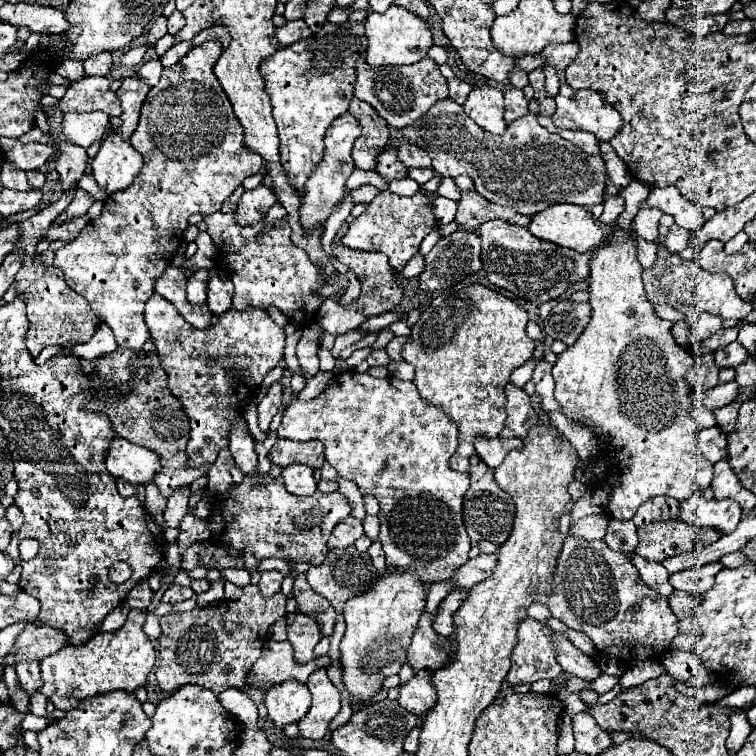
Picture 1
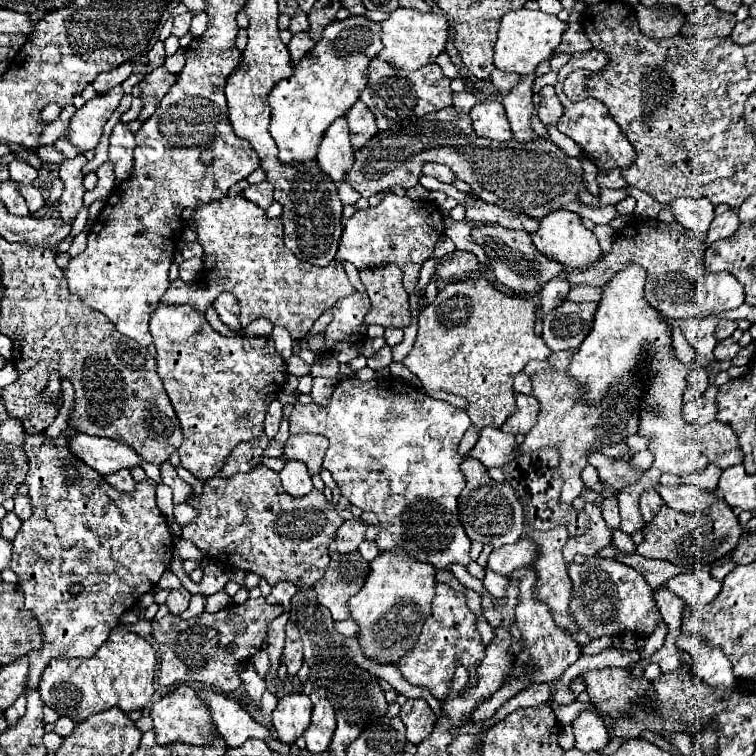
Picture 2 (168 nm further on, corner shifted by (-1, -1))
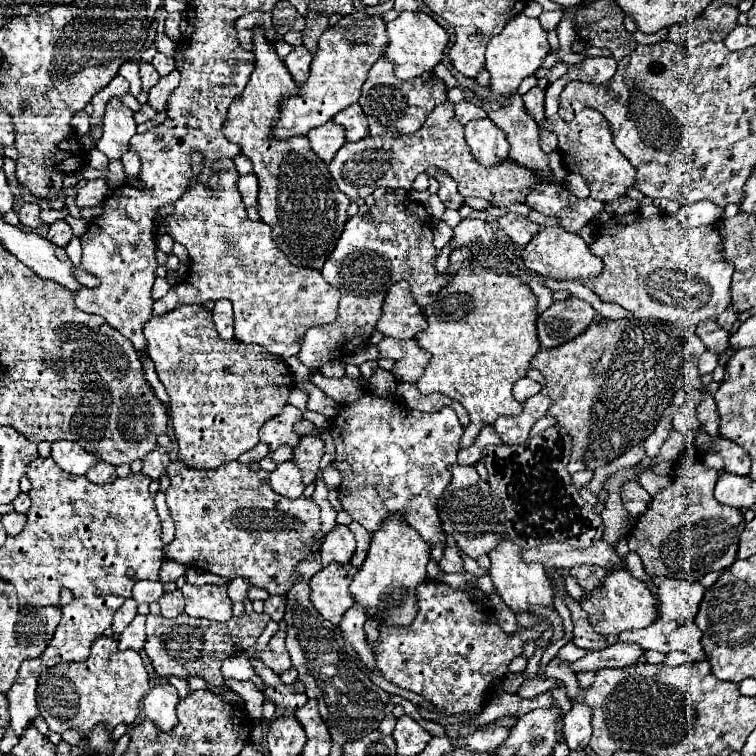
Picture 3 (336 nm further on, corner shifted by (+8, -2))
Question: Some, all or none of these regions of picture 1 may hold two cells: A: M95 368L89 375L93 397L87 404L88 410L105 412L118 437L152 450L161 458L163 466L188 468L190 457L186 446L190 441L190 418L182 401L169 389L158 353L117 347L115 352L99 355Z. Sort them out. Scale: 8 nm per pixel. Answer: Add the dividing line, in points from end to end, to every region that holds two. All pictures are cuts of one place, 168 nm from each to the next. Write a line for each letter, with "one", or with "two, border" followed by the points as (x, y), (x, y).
A: one

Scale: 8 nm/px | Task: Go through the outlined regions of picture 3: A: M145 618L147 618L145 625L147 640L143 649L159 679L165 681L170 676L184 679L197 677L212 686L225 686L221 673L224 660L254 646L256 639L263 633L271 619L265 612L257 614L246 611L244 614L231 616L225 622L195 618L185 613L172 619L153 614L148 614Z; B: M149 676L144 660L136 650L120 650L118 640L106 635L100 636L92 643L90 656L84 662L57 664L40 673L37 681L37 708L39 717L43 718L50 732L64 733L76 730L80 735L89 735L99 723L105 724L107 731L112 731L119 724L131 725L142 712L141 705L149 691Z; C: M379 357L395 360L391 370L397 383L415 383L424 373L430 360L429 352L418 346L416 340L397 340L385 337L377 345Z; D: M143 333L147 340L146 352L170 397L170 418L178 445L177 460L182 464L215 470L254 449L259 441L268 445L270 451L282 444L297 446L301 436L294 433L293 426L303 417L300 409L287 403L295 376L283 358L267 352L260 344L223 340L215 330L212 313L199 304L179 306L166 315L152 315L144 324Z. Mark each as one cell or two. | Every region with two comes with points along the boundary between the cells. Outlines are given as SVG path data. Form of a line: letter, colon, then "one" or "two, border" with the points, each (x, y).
A: one
B: one
C: one
D: two, border (287, 403), (279, 413), (270, 417), (259, 428), (259, 440)

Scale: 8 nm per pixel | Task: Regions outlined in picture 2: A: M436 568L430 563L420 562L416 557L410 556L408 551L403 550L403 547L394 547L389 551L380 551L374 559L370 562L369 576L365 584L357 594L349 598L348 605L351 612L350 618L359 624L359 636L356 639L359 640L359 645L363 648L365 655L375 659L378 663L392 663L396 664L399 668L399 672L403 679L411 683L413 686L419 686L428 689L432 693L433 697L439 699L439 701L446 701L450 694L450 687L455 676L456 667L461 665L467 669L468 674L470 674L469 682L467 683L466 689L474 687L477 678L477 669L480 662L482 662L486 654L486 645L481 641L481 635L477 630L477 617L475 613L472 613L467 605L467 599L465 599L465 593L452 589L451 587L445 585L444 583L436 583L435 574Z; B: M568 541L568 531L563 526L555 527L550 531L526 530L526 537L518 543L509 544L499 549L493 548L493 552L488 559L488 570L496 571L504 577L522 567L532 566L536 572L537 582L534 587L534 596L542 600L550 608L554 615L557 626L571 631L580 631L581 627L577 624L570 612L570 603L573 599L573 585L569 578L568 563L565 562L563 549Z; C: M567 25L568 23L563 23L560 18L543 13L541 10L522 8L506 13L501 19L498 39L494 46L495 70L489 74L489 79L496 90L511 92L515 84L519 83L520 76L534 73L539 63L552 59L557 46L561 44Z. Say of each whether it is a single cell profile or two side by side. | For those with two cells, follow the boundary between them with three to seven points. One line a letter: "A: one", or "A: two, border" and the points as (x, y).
A: two, border (436, 583), (431, 610), (422, 623), (414, 644), (396, 664)
B: two, border (526, 537), (538, 548), (538, 554), (532, 566)
C: two, border (495, 68), (507, 72), (516, 72), (520, 75)

